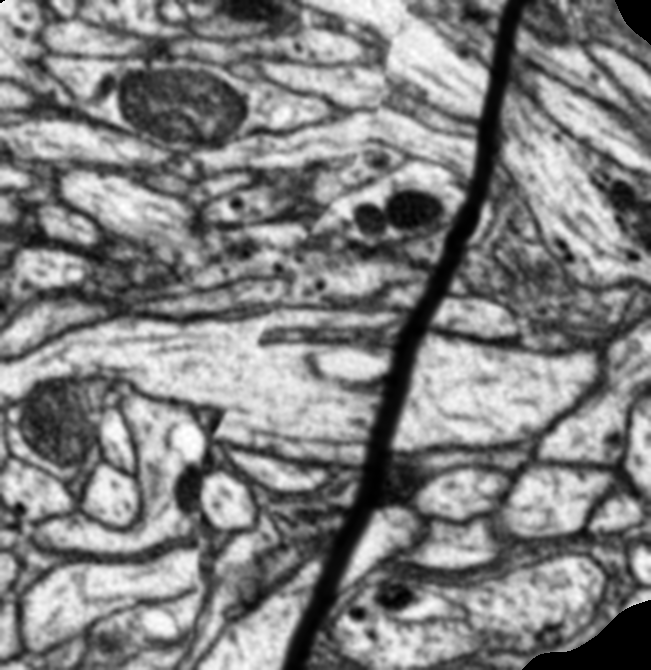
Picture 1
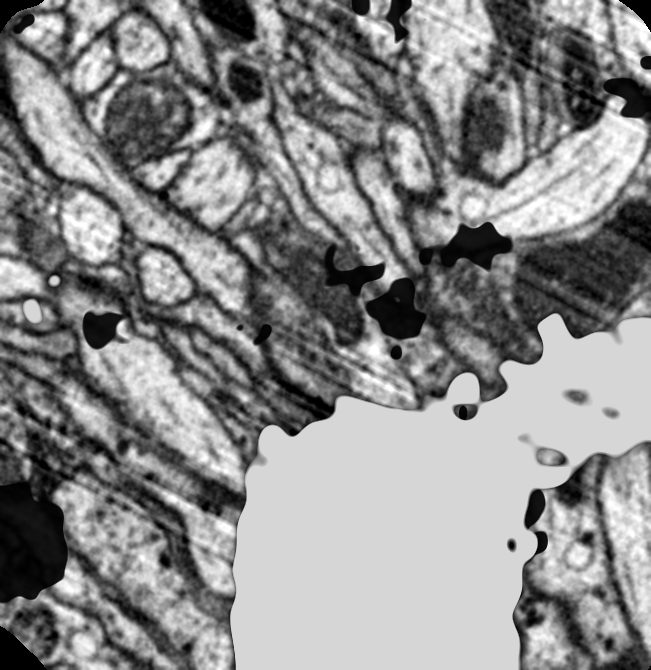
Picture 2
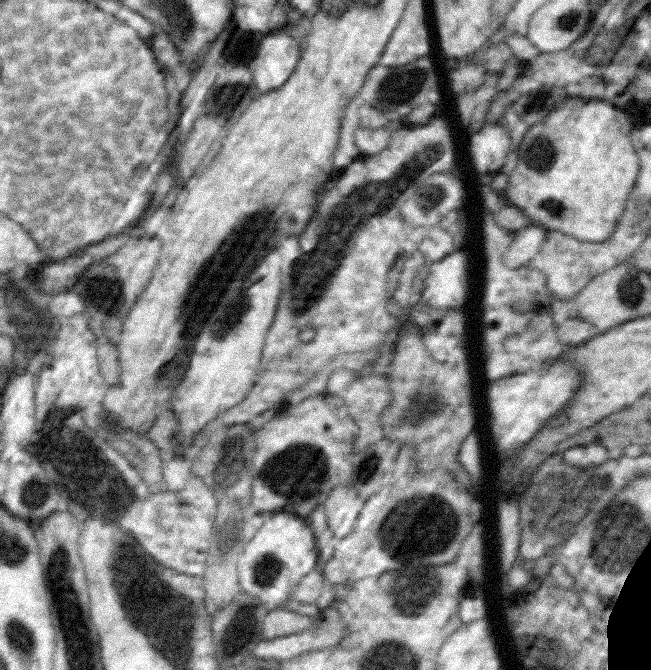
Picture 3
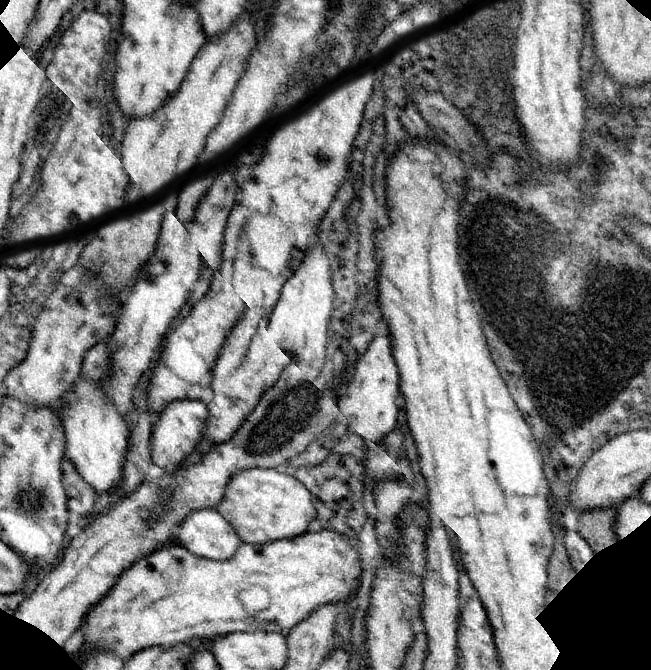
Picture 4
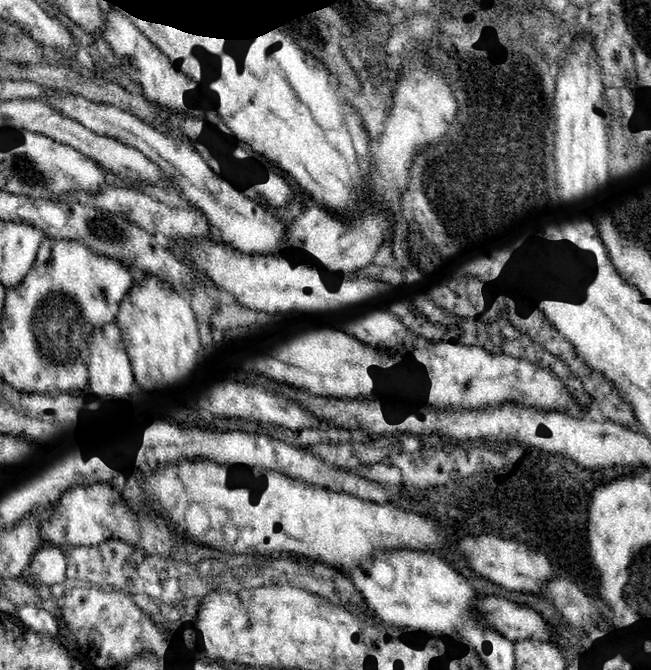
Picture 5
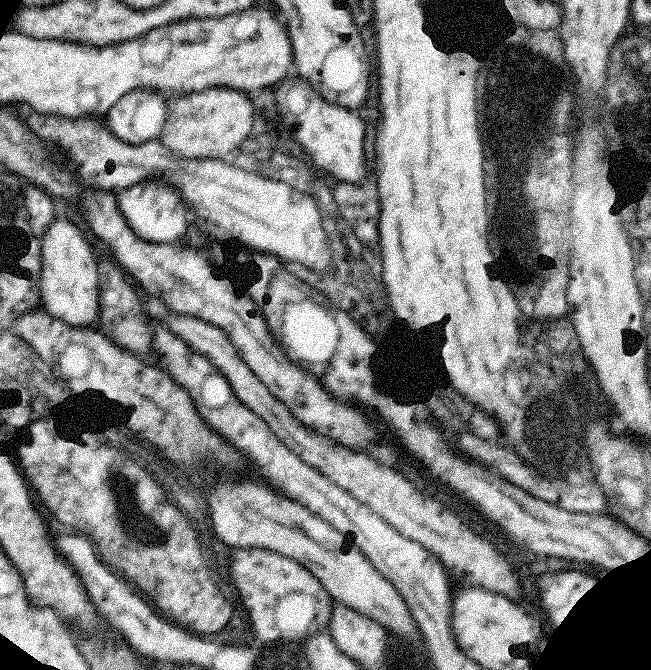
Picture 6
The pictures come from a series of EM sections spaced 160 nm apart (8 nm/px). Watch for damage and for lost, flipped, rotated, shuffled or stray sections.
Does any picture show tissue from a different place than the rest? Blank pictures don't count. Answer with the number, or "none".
3

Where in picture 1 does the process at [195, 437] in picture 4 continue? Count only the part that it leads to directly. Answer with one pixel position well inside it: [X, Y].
[226, 501]

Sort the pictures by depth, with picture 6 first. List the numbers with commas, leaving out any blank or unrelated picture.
6, 4, 5, 2, 1

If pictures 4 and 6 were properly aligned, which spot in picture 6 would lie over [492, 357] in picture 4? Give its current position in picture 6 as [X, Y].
[479, 150]

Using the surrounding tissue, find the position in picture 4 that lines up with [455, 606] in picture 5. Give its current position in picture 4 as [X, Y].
[155, 53]

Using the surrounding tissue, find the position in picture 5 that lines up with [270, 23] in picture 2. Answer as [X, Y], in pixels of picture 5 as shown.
[87, 165]

